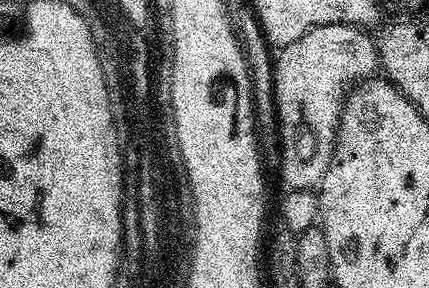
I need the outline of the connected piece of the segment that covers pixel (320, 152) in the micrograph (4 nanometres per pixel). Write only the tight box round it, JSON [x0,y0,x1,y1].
[273,24,380,190]

